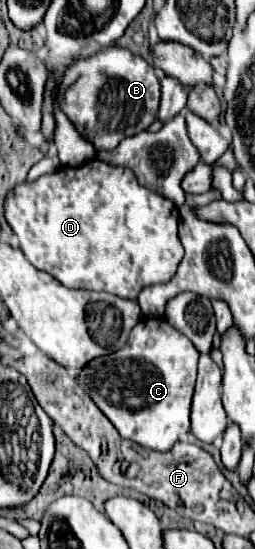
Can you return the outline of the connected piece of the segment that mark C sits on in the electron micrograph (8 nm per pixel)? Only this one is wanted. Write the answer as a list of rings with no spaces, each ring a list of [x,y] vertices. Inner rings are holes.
[[[142,318],[130,332],[128,342],[118,352],[94,358],[78,372],[78,384],[102,410],[102,414],[116,426],[122,438],[138,442],[144,448],[166,452],[182,434],[190,430],[190,402],[196,382],[198,350],[184,334],[168,324],[166,318]]]

